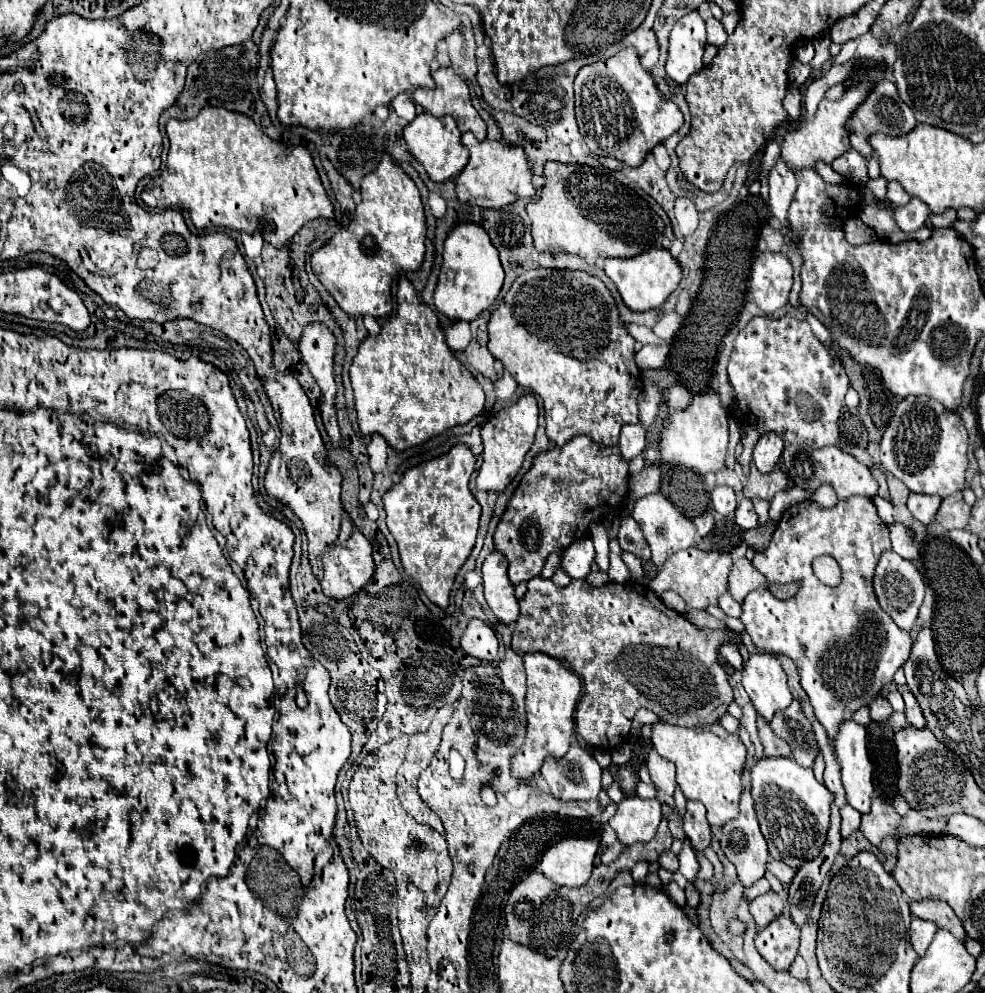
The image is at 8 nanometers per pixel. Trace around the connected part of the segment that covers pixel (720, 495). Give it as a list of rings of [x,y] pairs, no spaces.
[[[727,486],[713,488],[713,490],[709,490],[709,496],[711,496],[709,508],[717,510],[721,516],[729,516],[729,514],[735,512],[737,496],[735,496],[735,492],[731,488],[727,488]]]

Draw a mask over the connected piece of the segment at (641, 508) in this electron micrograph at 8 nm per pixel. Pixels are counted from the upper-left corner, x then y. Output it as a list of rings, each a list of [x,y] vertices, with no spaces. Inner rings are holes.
[[[655,492],[655,494],[649,494],[649,496],[643,496],[635,502],[647,502],[647,504],[633,504],[633,512],[631,516],[635,518],[635,522],[641,526],[649,546],[651,546],[651,552],[653,552],[653,558],[651,562],[655,564],[657,570],[663,568],[665,560],[675,554],[677,550],[683,550],[683,548],[691,548],[695,544],[695,526],[689,518],[685,518],[661,492]]]

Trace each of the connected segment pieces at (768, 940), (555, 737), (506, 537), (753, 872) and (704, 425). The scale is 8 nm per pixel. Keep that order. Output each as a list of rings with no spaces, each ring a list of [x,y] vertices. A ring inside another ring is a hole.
[[[781,914],[757,934],[755,946],[775,970],[789,970],[799,948],[799,928],[789,916]]]
[[[541,652],[523,654],[523,662],[527,674],[527,734],[519,752],[511,756],[511,776],[519,782],[531,782],[539,774],[545,758],[563,758],[573,742],[573,712],[581,694],[581,680],[557,658],[551,658]]]
[[[573,436],[565,446],[551,446],[533,458],[531,470],[521,478],[495,530],[495,548],[507,556],[513,584],[539,576],[547,556],[553,550],[567,548],[571,542],[561,554],[559,568],[573,580],[587,578],[595,548],[583,536],[587,536],[593,522],[623,510],[629,494],[627,466],[617,446],[601,446],[589,440],[589,436]]]
[[[749,788],[743,790],[743,794],[741,794],[739,810],[741,810],[741,812],[739,812],[737,820],[731,820],[729,824],[725,824],[725,826],[721,828],[719,844],[721,844],[721,850],[723,850],[723,854],[727,856],[727,860],[735,866],[739,882],[747,888],[747,886],[751,886],[751,884],[755,884],[757,880],[763,878],[769,852],[767,852],[765,838],[761,836],[761,830],[759,830],[759,824],[757,824],[757,816],[755,816],[755,812],[753,812],[753,798],[749,796]]]
[[[715,392],[697,394],[683,412],[675,412],[675,418],[663,430],[661,456],[665,462],[675,462],[699,474],[707,474],[707,472],[725,468],[727,442],[729,442],[727,412],[721,406],[719,396]]]

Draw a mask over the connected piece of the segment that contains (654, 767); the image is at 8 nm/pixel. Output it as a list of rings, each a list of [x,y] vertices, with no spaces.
[[[649,752],[645,762],[647,762],[649,776],[651,776],[651,782],[655,784],[655,788],[661,788],[663,792],[667,792],[671,796],[677,786],[673,764],[669,764],[669,760],[657,756],[657,752]]]

